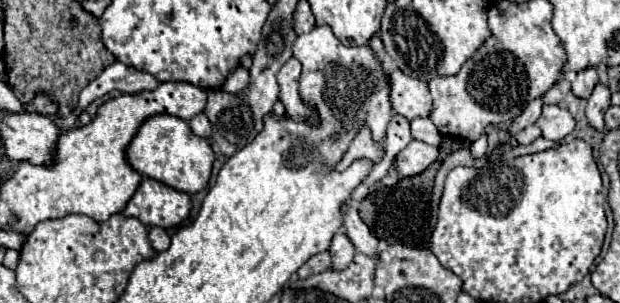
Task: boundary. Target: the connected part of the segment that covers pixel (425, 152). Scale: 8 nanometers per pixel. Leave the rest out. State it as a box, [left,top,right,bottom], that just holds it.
[398,140,438,176]

